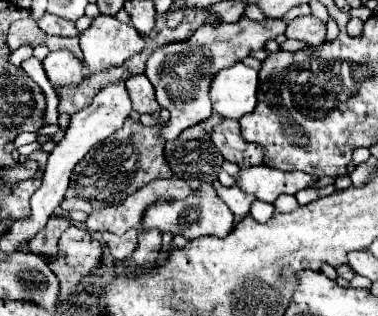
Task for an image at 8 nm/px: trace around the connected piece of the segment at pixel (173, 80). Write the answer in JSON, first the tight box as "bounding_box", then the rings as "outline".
{"bounding_box":[146,16,286,140],"outline":[[[242,16],[234,24],[220,24],[220,26],[202,26],[198,28],[188,40],[182,42],[170,42],[154,50],[154,54],[146,62],[146,76],[152,82],[156,90],[156,100],[162,108],[170,112],[168,126],[162,130],[166,140],[174,140],[184,128],[194,126],[202,120],[206,120],[212,114],[212,104],[208,98],[210,82],[214,72],[222,68],[230,68],[232,64],[246,58],[252,50],[264,48],[266,40],[276,38],[286,30],[286,24],[282,20],[264,20],[254,22]]]}

